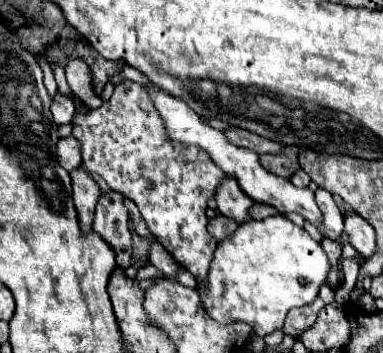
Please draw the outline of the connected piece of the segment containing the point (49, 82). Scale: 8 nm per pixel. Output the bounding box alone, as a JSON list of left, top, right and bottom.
[37,59,58,96]

